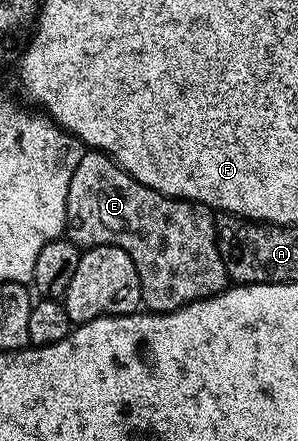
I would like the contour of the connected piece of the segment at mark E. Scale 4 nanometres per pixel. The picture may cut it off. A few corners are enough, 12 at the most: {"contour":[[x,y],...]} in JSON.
{"contour":[[106,153],[70,179],[67,240],[134,259],[145,310],[229,288],[207,205]]}

